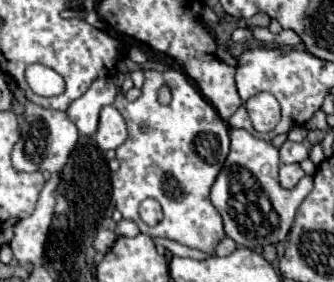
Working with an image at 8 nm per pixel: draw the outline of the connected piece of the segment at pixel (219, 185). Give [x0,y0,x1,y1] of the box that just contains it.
[210,128,314,250]

